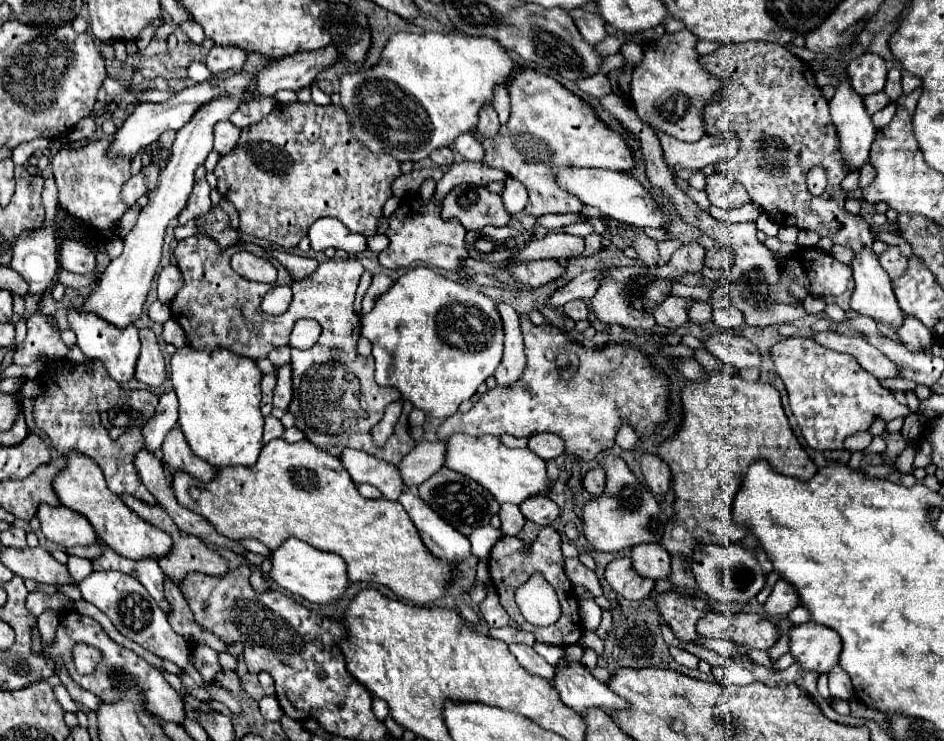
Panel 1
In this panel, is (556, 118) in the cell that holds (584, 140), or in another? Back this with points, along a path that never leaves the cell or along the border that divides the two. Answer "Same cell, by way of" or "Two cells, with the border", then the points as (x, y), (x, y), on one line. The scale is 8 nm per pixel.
Same cell, by way of (572, 133)

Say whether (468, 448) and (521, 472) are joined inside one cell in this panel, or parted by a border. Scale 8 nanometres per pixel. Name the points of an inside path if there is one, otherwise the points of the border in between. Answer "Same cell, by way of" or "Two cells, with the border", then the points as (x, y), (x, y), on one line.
Same cell, by way of (479, 463)

